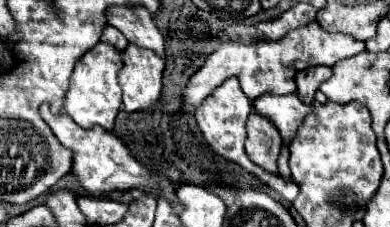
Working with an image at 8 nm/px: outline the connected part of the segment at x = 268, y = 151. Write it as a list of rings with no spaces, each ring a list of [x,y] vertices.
[[[251,110],[247,120],[247,142],[245,142],[245,150],[249,158],[257,166],[277,174],[277,156],[279,156],[281,144],[283,140],[277,128],[265,116]]]

